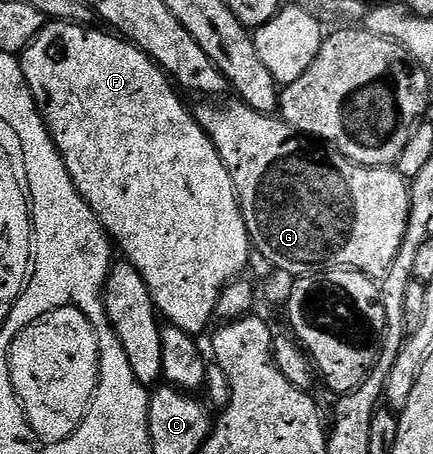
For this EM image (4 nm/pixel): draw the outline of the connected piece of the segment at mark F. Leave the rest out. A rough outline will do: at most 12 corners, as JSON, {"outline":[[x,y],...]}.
{"outline":[[48,21],[23,75],[77,192],[192,336],[251,237],[138,46]]}

